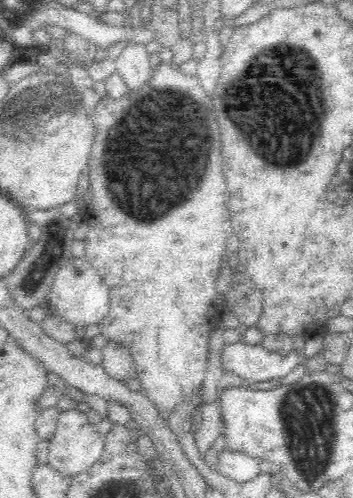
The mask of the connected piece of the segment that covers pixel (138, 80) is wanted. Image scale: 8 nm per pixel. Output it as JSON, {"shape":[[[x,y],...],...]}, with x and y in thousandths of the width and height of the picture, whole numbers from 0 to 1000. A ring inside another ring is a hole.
{"shape":[[[391,84],[360,86],[346,98],[340,114],[314,129],[314,135],[334,135],[334,145],[351,153],[363,165],[363,179],[399,173],[408,165],[425,159],[439,120],[428,114],[436,96],[411,92]]]}

